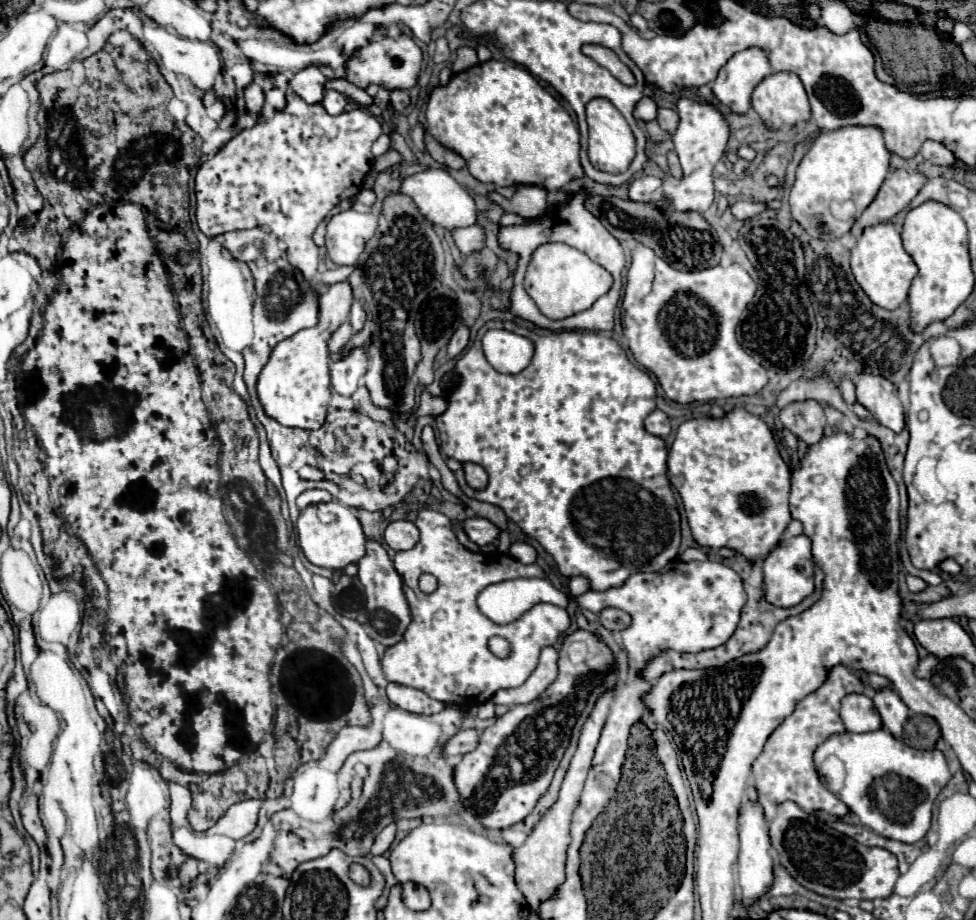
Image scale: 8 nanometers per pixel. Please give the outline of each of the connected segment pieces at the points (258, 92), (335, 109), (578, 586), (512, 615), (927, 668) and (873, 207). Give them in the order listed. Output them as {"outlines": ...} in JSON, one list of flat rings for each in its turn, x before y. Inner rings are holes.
{"outlines":[[[252,82,246,90,244,90,244,98,246,98,246,108,248,108,248,114,252,116,258,116,262,112,262,106,264,106,264,92,262,88]],[[326,90,326,96,324,96,324,100,322,100,322,106,326,108,328,114,336,116,336,114,342,114,342,112,344,112,344,108,346,108,346,98,344,98,340,92,336,92,336,90]],[[577,576,569,580,567,588,568,593,571,593,570,596,576,598,582,595,583,593,587,592,590,589,590,584,585,578]],[[514,578,514,580,504,580,504,582,498,582,498,584,490,584,478,596,478,608,480,608,480,612,484,616,488,616,496,624,510,624,510,622,514,622,524,612,528,612,528,608,532,608,532,604,538,604,538,602,550,602,550,604,566,608,568,606,568,596,564,596,560,590,556,590,544,578]],[[928,655,919,661,916,668,916,676,919,678,930,678,933,675,934,668,938,664,938,658,934,655]],[[904,168,892,170,886,180,882,182,874,202,862,212,860,220,854,224,854,234,860,236,866,226,878,224,878,222,888,222,896,212,904,210,910,200,918,194,918,190,926,184,926,176,920,172,908,172]]]}

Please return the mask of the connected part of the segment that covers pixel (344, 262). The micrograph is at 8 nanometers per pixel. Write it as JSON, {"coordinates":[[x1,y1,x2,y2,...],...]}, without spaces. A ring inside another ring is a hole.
{"coordinates":[[344,210,332,216,326,226,328,258,336,266,354,266,360,252,364,252,364,244,372,238,376,224,378,220,372,212,360,214]]}

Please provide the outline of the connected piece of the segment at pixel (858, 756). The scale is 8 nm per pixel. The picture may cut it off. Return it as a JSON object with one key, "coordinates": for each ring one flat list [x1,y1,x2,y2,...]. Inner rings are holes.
{"coordinates":[[882,728,862,734,842,732,830,736,816,748,814,764,822,784,858,816,860,824,884,838,906,844,926,836,932,822,932,804,952,778,946,758,938,748,910,748],[832,760,840,764,838,774,830,772]]}

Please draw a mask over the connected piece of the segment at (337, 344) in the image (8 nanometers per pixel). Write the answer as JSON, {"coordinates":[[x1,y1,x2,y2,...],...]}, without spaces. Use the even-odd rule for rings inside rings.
{"coordinates":[[346,322,346,324,342,324,342,326,332,334,330,350,332,350,332,352,342,352,342,348,344,348,346,342,350,340,350,336,352,336,352,328,350,328,350,324]]}

